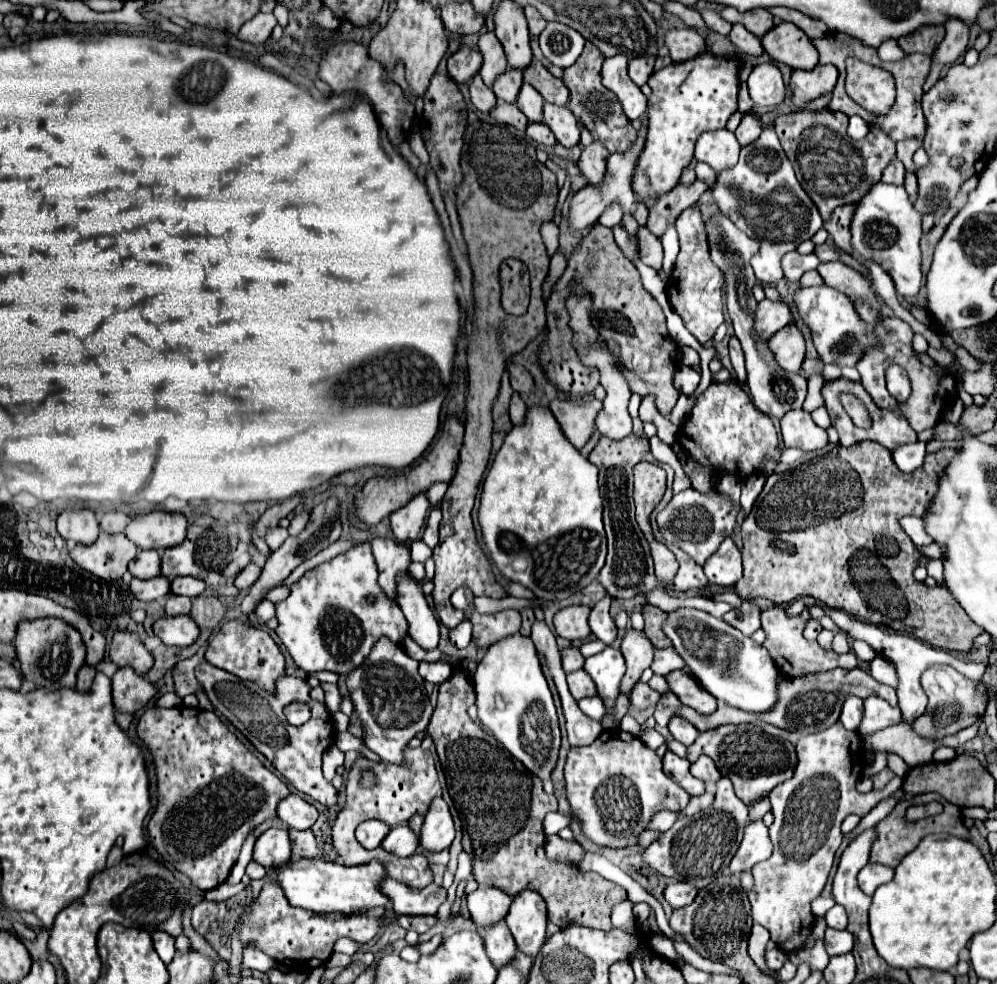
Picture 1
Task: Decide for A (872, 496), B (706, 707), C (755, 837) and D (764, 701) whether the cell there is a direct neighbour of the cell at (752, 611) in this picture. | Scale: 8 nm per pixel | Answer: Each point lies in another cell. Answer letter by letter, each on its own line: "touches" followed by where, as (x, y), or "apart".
A: touches (750, 599)
B: apart
C: apart
D: touches (735, 627)

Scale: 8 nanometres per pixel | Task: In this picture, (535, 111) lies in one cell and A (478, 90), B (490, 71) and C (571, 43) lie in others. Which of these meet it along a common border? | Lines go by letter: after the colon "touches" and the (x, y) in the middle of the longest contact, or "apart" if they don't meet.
A: apart
B: apart
C: apart

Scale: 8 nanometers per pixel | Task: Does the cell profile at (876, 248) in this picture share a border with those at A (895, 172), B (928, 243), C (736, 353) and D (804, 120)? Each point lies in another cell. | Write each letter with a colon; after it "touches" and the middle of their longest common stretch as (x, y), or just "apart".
A: touches (891, 183)
B: touches (920, 257)
C: apart
D: touches (866, 192)

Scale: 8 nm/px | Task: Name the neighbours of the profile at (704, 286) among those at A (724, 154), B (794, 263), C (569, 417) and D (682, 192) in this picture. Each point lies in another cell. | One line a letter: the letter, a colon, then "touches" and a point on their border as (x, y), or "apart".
A: apart
B: apart
C: apart
D: touches (682, 213)

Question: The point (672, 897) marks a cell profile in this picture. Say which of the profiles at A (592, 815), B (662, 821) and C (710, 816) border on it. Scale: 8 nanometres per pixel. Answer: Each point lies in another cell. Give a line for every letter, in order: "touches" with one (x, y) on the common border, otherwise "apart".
A: apart
B: apart
C: touches (686, 882)

